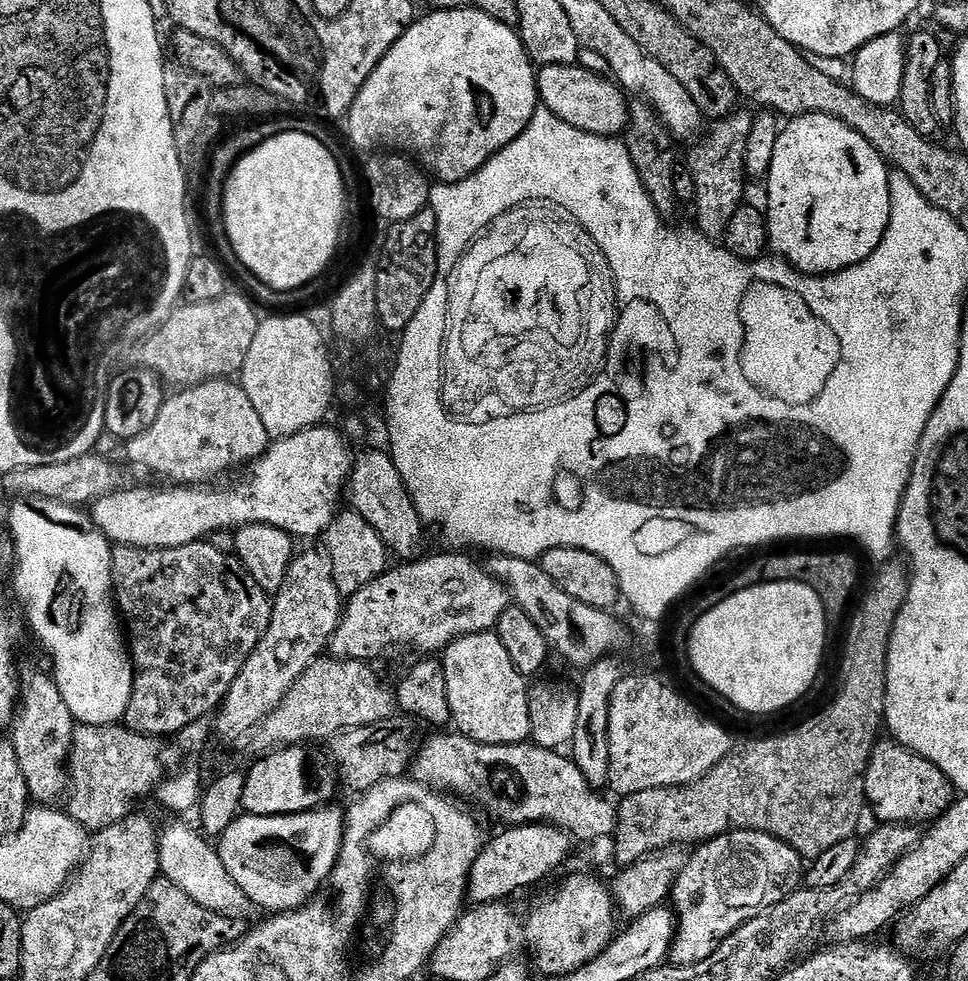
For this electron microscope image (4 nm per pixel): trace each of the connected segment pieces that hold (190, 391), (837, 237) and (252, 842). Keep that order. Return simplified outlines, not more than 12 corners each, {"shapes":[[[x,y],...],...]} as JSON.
{"shapes":[[[239,383],[169,395],[130,463],[176,486],[247,466],[270,439]],[[789,119],[766,175],[771,251],[806,276],[870,258],[894,220],[862,134]],[[321,806],[236,817],[230,878],[272,914],[329,883],[346,823]]]}

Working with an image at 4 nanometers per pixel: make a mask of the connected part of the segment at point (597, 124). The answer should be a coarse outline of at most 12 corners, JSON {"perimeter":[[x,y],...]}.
{"perimeter":[[571,64],[543,65],[543,107],[583,132],[616,138],[629,97]]}

